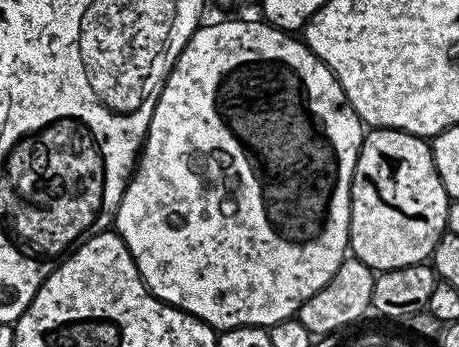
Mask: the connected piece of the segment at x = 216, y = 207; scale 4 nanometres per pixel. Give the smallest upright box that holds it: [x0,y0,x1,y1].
[115,20,363,330]

